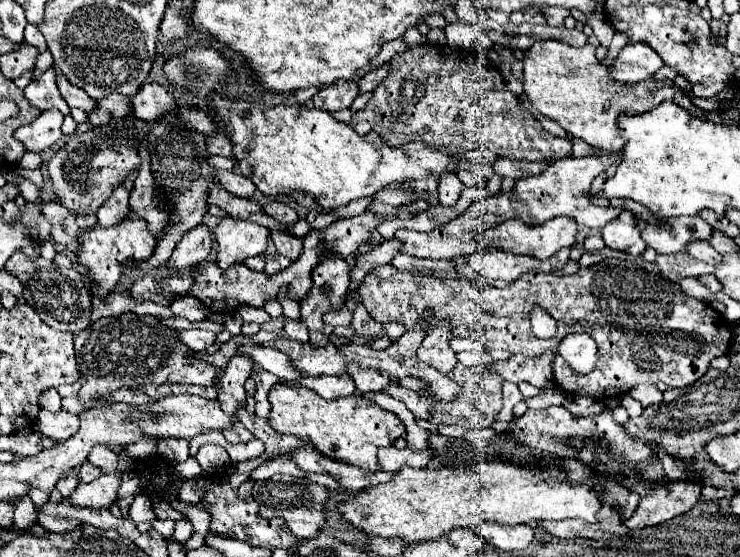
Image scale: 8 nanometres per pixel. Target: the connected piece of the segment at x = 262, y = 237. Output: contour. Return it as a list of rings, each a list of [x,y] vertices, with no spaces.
[[[224,216],[214,228],[214,238],[218,242],[216,262],[222,268],[228,268],[232,262],[242,262],[250,256],[260,256],[266,252],[268,236],[268,228],[260,224]]]

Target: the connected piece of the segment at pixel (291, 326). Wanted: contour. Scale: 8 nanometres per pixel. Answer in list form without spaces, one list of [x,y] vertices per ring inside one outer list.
[[[302,318],[300,320],[286,320],[284,322],[284,332],[292,340],[300,340],[300,342],[308,340],[308,326],[304,324]]]

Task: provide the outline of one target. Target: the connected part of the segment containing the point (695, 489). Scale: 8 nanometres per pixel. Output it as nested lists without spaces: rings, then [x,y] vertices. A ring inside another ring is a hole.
[[[690,480],[658,484],[646,496],[642,496],[636,512],[626,520],[626,526],[630,530],[656,526],[688,512],[698,502],[700,488],[702,486],[698,482]]]

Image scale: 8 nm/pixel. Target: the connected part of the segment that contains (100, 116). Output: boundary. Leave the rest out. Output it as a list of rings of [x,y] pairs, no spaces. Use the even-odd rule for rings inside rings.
[[[108,94],[100,100],[96,100],[98,108],[88,114],[90,123],[93,126],[102,126],[110,121],[110,118],[122,118],[128,114],[128,96],[122,94]]]

